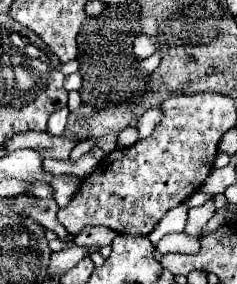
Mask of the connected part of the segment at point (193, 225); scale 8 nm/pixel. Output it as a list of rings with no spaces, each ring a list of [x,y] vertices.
[[[206,201],[204,205],[190,209],[190,213],[188,213],[188,225],[186,225],[184,233],[190,235],[190,237],[194,237],[194,239],[200,239],[202,229],[210,221],[210,217],[214,215],[214,211],[216,211],[216,207],[214,207],[212,201]]]

